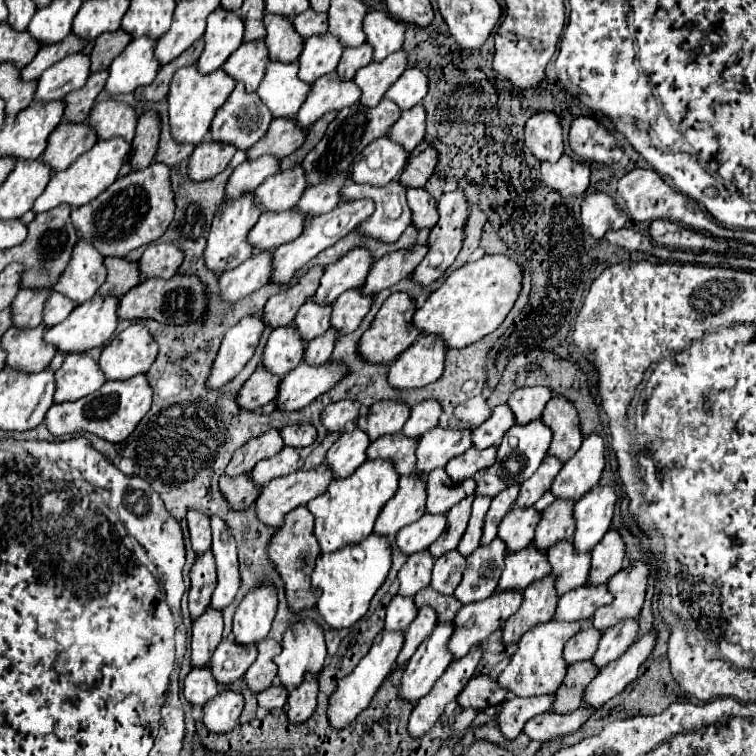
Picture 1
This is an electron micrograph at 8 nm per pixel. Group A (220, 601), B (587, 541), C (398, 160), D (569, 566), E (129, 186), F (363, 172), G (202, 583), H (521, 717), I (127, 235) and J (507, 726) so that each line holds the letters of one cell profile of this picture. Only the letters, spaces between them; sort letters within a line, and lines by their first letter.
A
B
C F
D
E I
G
H J

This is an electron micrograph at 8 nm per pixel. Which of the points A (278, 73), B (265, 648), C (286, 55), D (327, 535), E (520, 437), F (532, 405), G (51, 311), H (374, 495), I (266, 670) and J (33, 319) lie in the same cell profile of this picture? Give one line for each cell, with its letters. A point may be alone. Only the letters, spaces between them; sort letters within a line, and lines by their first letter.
A
B I
C
D H
E
F
G
J

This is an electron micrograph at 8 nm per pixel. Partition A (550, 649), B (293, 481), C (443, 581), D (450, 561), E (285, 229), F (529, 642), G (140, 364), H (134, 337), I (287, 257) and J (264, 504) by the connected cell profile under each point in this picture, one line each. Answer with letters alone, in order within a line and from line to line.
A F
B J
C D
E
G H
I

